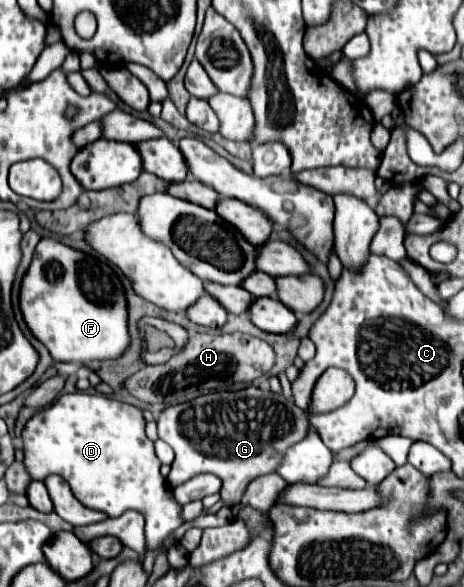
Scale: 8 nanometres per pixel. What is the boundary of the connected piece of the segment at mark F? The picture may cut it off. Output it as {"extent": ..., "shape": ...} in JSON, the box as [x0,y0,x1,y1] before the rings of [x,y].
{"extent":[20,237,130,363],"shape":[[[50,237],[40,239],[32,263],[22,277],[20,311],[32,335],[50,351],[54,361],[88,363],[88,361],[116,359],[124,353],[124,349],[130,343],[128,327],[126,327],[128,315],[126,315],[124,289],[118,277],[114,275],[114,271],[96,257],[84,255],[82,251],[66,247],[64,243]]]}

